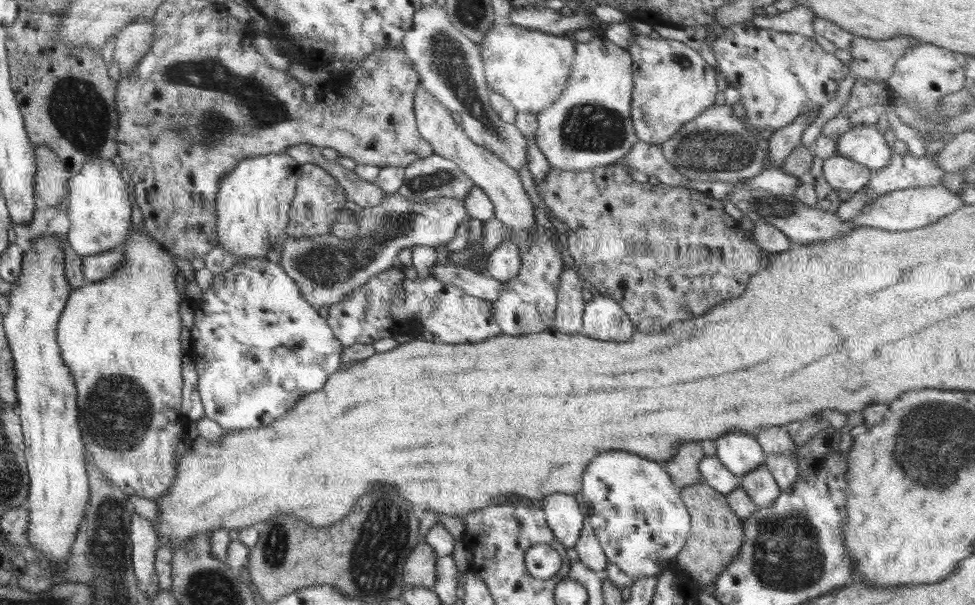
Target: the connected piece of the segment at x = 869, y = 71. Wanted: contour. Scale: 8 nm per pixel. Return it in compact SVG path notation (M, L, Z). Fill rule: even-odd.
M904 35L884 40L856 36L850 46L849 68L857 77L885 82L890 78L896 61L908 49L921 43L920 39Z

